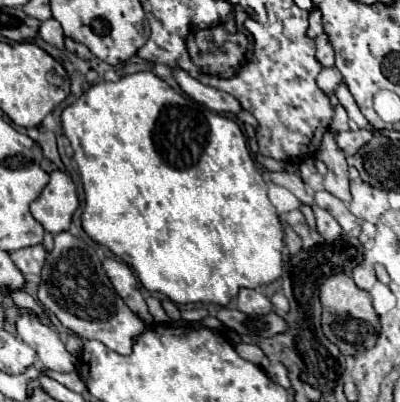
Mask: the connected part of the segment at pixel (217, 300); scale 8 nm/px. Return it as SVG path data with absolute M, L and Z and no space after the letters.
M141 71L141 73L125 75L115 83L103 81L103 83L93 85L89 91L85 91L73 105L69 105L61 113L61 123L63 123L65 137L71 141L73 157L79 165L79 173L83 181L85 209L81 215L81 223L83 223L85 233L93 237L97 243L109 247L117 257L121 257L121 261L131 265L137 271L137 277L145 289L159 291L167 295L173 303L213 303L213 305L225 307L237 295L241 287L255 289L259 285L269 285L281 277L281 271L283 271L281 251L285 247L283 225L279 221L275 207L269 203L267 183L263 181L259 169L255 167L247 147L247 139L233 119L225 115L217 115L215 111L209 111L197 101L179 95L173 87L169 87L157 75L149 71Z

